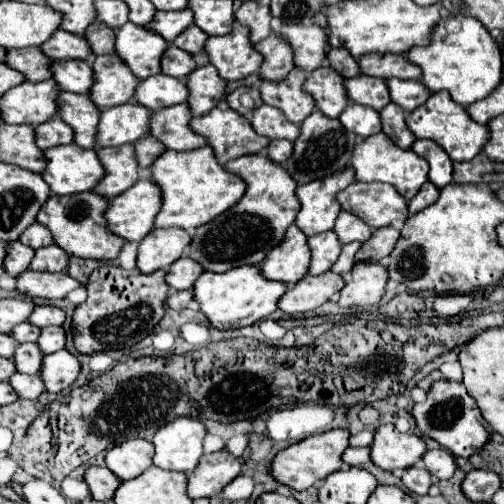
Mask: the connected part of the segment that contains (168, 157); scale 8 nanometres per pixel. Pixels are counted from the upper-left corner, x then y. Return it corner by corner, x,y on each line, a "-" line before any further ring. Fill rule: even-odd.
199,147
185,153
167,149
149,169
151,181
155,181
161,189
161,211
155,217
155,227
179,227
193,231
233,207
245,193
243,179
219,165
209,147

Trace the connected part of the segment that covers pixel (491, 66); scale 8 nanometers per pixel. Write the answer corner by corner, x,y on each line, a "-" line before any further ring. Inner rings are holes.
453,17
453,23
459,23
457,29
449,29
447,23
451,19
441,19
433,31
431,41
425,47
411,47
407,51
409,63
421,67
421,83
429,91
449,91
451,99
461,107
469,107
471,103
489,95
501,83
501,49
489,31
477,23
473,17

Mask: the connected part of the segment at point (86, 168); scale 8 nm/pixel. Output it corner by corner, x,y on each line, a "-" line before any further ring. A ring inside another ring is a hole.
75,143
49,147
43,151
43,157
47,161
47,167
41,177
55,195
91,191
95,183
105,175
97,151
77,147

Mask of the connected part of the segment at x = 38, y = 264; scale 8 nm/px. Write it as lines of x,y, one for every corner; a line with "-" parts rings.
53,243
53,245
41,247
41,249
35,251
35,257
33,257
33,263
29,263
29,269
51,271
51,273
53,271
65,271
67,269
67,259
69,259
69,255

